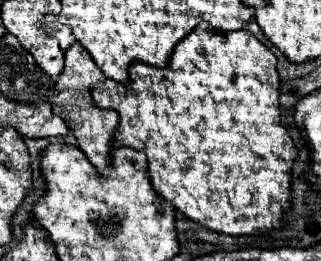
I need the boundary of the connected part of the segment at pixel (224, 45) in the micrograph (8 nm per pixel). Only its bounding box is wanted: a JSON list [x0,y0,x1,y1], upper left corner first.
[92,24,296,236]

